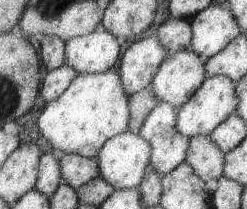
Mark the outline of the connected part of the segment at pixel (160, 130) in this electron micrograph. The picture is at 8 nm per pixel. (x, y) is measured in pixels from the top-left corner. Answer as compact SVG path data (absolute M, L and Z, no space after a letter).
M164 101L152 110L139 132L151 144L151 164L161 175L175 171L189 155L191 138L179 131L178 120L179 110Z

